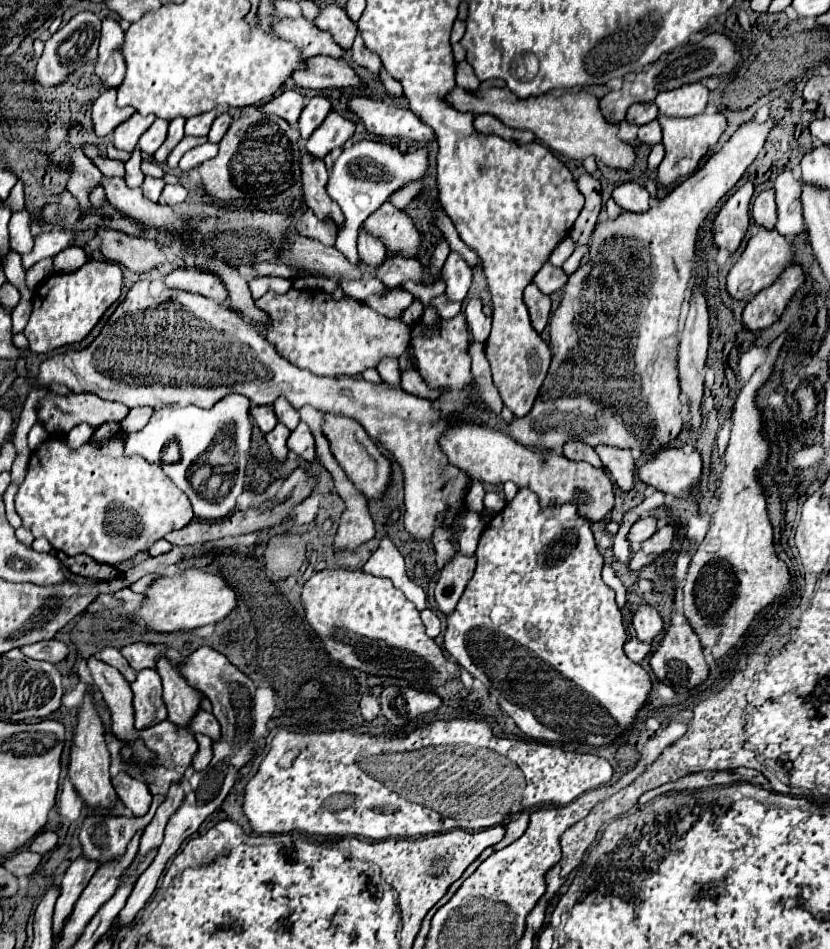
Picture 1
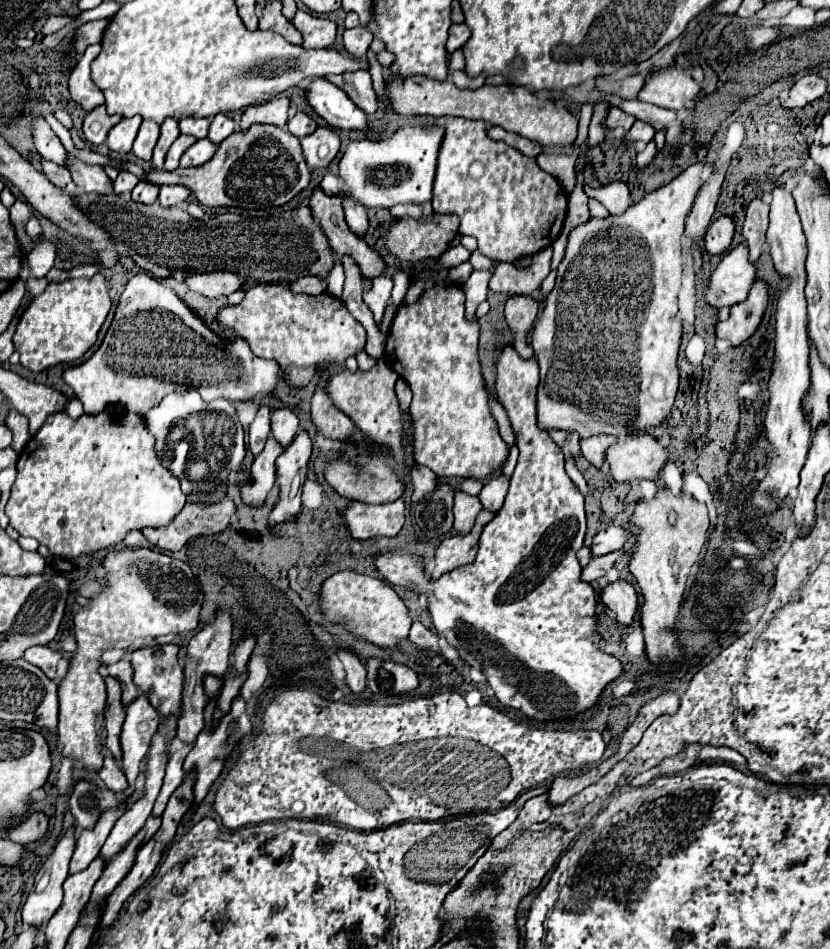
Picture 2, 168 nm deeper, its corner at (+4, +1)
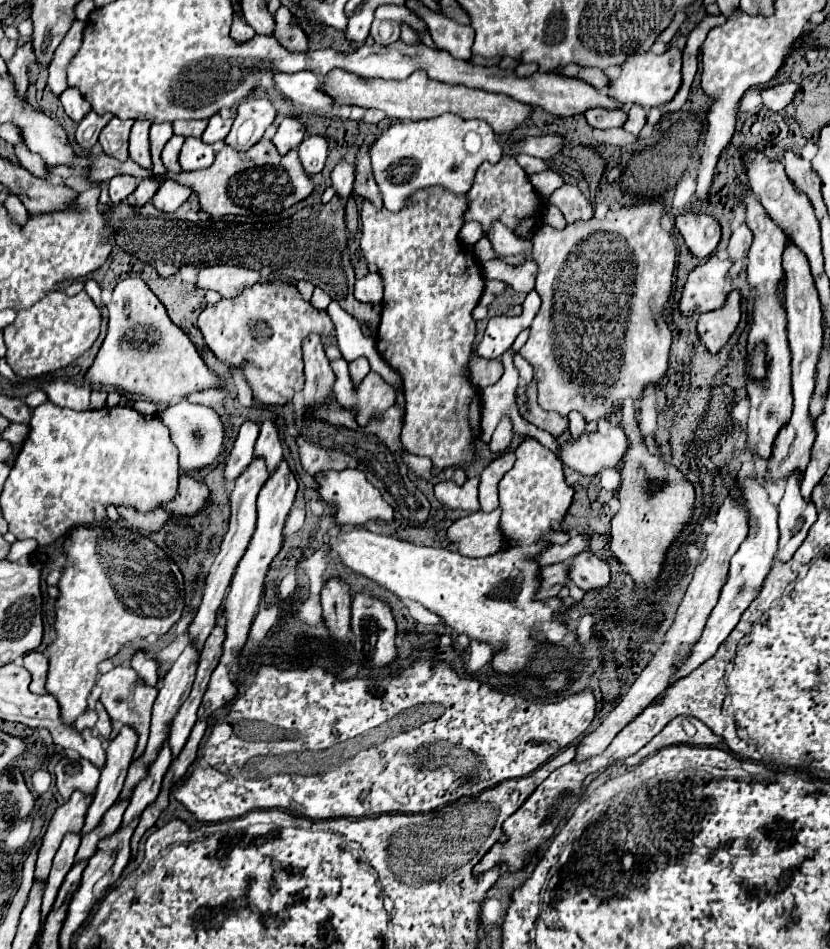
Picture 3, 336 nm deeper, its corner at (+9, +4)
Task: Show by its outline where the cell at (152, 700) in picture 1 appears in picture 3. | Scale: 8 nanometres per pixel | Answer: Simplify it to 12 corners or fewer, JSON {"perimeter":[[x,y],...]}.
{"perimeter":[[122,726],[86,816],[90,832],[116,802],[130,766],[136,732]]}

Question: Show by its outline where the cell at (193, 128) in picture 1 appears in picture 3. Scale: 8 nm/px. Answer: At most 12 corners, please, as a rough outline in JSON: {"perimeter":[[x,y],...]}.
{"perimeter":[[176,120],[174,134],[200,138],[208,120]]}

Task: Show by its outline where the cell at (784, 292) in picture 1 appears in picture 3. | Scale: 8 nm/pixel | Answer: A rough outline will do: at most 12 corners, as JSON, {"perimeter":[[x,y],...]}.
{"perimeter":[[740,294],[698,316],[698,336],[716,354],[740,322]]}

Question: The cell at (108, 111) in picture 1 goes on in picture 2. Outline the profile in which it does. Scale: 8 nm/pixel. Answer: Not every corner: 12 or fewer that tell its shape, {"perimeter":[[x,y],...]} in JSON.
{"perimeter":[[95,107],[83,121],[85,139],[101,145],[121,117]]}

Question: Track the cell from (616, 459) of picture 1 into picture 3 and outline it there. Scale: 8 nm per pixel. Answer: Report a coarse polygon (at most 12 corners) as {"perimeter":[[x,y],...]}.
{"perimeter":[[580,412],[568,414],[568,430],[574,438],[592,432],[594,422],[586,422]]}

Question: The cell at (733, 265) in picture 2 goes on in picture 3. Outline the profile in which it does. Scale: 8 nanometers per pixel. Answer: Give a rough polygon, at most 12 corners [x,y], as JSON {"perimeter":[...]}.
{"perimeter":[[710,256],[688,274],[680,314],[720,308],[730,258]]}

